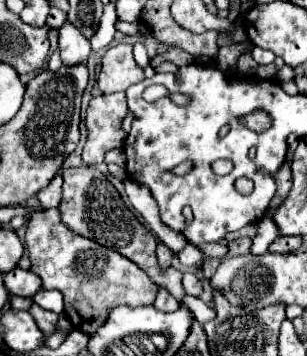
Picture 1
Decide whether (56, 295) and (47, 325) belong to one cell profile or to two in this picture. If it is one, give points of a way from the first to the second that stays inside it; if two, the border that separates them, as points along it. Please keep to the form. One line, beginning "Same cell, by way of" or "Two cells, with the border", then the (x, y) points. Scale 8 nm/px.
Two cells, with the border (35, 303), (38, 304), (38, 306), (44, 308), (45, 310), (49, 310), (55, 312), (56, 314), (59, 314), (61, 317)

